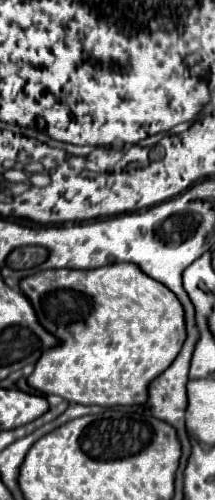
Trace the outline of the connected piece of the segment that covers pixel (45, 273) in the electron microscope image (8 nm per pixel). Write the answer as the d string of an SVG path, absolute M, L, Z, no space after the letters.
M109 264L97 270L41 270L23 278L19 288L31 300L39 324L59 338L57 346L41 354L27 378L27 384L45 396L57 394L85 406L145 404L149 382L175 360L185 342L183 306L177 296L133 264Z

